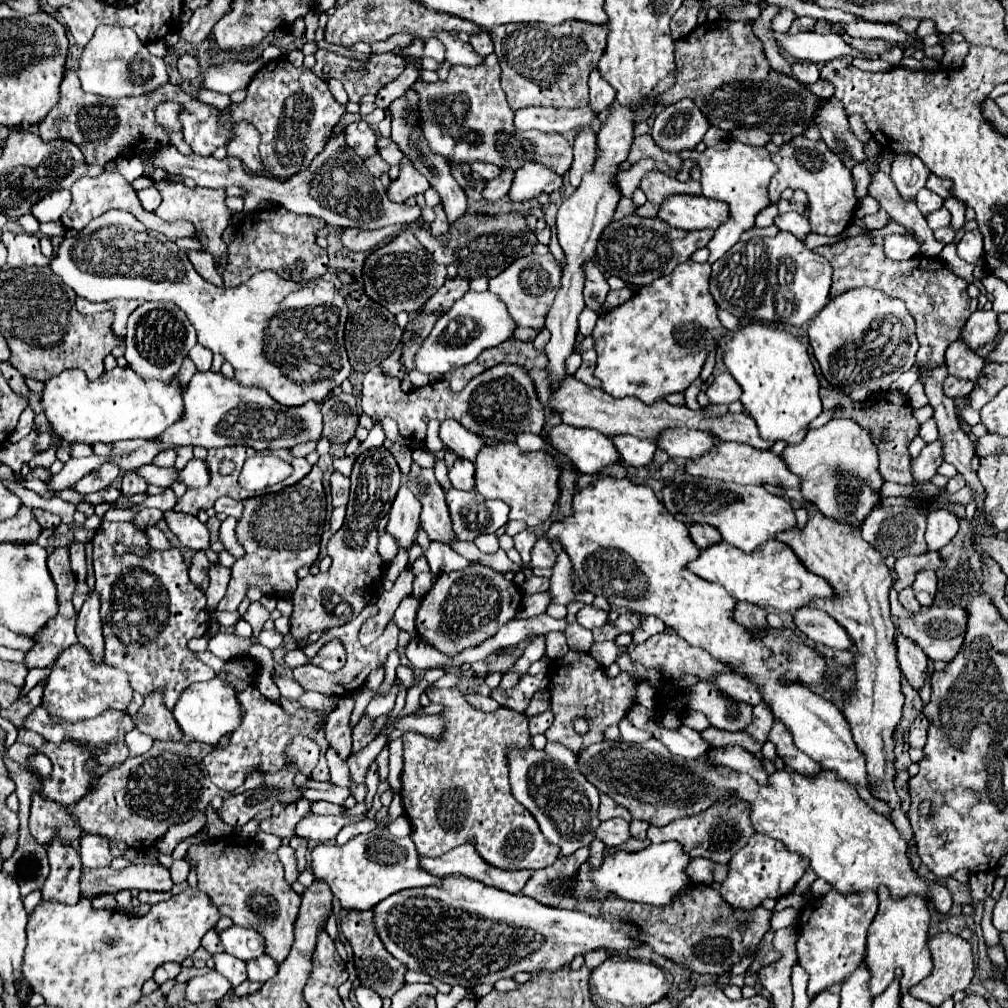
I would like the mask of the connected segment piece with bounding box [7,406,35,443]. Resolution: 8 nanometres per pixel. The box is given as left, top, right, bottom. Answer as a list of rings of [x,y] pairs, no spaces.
[[[28,406],[21,414],[19,422],[15,430],[9,434],[7,440],[11,443],[17,443],[22,438],[27,436],[34,426],[35,413],[32,408]]]

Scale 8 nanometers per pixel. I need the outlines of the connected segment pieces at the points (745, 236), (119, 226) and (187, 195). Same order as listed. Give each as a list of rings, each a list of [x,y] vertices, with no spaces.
[[[775,225],[766,227],[766,228],[758,228],[754,226],[752,229],[744,232],[741,235],[740,240],[743,242],[748,242],[749,240],[751,240],[751,238],[754,238],[754,237],[763,237],[763,238],[773,237],[777,235],[778,232],[779,232],[779,229]]]
[[[109,210],[97,218],[93,218],[81,232],[77,232],[75,236],[67,236],[63,240],[63,244],[59,246],[59,254],[57,258],[51,260],[51,270],[55,274],[59,274],[63,278],[63,282],[73,288],[77,292],[77,296],[83,296],[91,302],[103,302],[103,300],[113,300],[113,298],[137,298],[141,302],[145,300],[173,300],[189,318],[189,322],[195,326],[197,330],[197,338],[199,338],[199,344],[209,348],[211,352],[219,352],[235,370],[235,378],[239,384],[243,386],[257,386],[257,388],[263,388],[275,402],[279,402],[281,406],[303,406],[307,402],[323,402],[327,398],[327,394],[335,388],[335,386],[341,386],[343,380],[349,378],[351,374],[351,366],[349,366],[349,360],[347,360],[347,352],[345,352],[345,344],[343,344],[343,328],[345,328],[345,320],[347,320],[347,304],[343,300],[343,296],[335,290],[333,282],[327,282],[323,278],[317,278],[317,280],[309,280],[305,284],[289,284],[287,280],[281,280],[275,272],[257,272],[253,274],[245,284],[237,286],[237,288],[217,288],[213,284],[209,284],[207,280],[203,280],[195,268],[191,266],[187,254],[183,250],[177,248],[177,244],[173,244],[169,238],[165,238],[163,234],[155,234],[153,230],[145,228],[133,214],[129,212],[123,212],[123,210]]]
[[[171,176],[161,178],[159,182],[155,182],[155,188],[161,192],[161,206],[155,210],[155,214],[167,222],[175,222],[175,220],[187,220],[193,222],[197,228],[197,240],[201,240],[203,250],[211,252],[215,258],[219,258],[221,254],[227,254],[227,244],[223,242],[223,232],[231,222],[231,210],[225,204],[225,188],[219,190],[209,190],[209,188],[187,188],[183,182],[173,182]]]

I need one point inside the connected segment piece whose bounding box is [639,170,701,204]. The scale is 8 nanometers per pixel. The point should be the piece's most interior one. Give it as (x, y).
(657, 186)

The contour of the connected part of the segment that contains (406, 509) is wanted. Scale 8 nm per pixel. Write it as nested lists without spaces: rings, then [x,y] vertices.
[[[403,484],[391,506],[389,524],[385,528],[387,534],[395,538],[399,548],[409,550],[413,546],[419,530],[419,512],[421,512],[421,504],[417,504],[413,492],[409,492],[409,488],[405,488]]]

